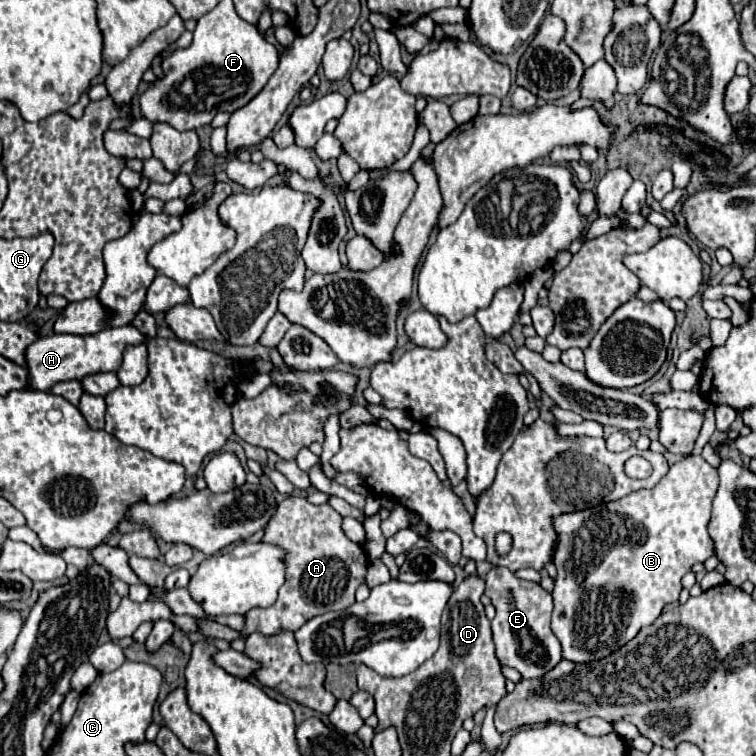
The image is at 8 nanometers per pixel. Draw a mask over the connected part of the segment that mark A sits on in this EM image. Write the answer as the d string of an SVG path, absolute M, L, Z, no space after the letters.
M289 495L277 505L261 541L277 545L285 551L283 563L287 579L271 607L253 609L245 615L247 627L241 631L243 637L249 635L249 631L259 631L265 637L277 635L279 631L295 631L311 617L327 611L341 611L355 603L355 591L361 583L365 583L369 561L361 545L347 541L341 523L343 517L331 509L329 503L311 505L301 495Z

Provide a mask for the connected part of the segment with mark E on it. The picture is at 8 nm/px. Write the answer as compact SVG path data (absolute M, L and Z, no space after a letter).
M493 567L485 577L485 595L497 609L493 627L495 653L501 665L517 669L525 679L541 679L563 659L559 639L549 629L549 619L553 611L551 593L547 593L539 583L517 579L507 567Z

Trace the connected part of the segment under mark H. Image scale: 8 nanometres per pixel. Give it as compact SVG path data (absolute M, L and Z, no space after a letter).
M109 327L95 335L49 335L39 337L25 349L27 363L27 387L35 391L49 391L59 381L83 379L85 375L101 373L101 371L117 371L123 361L123 349L127 345L137 345L139 341L147 341L135 327Z

